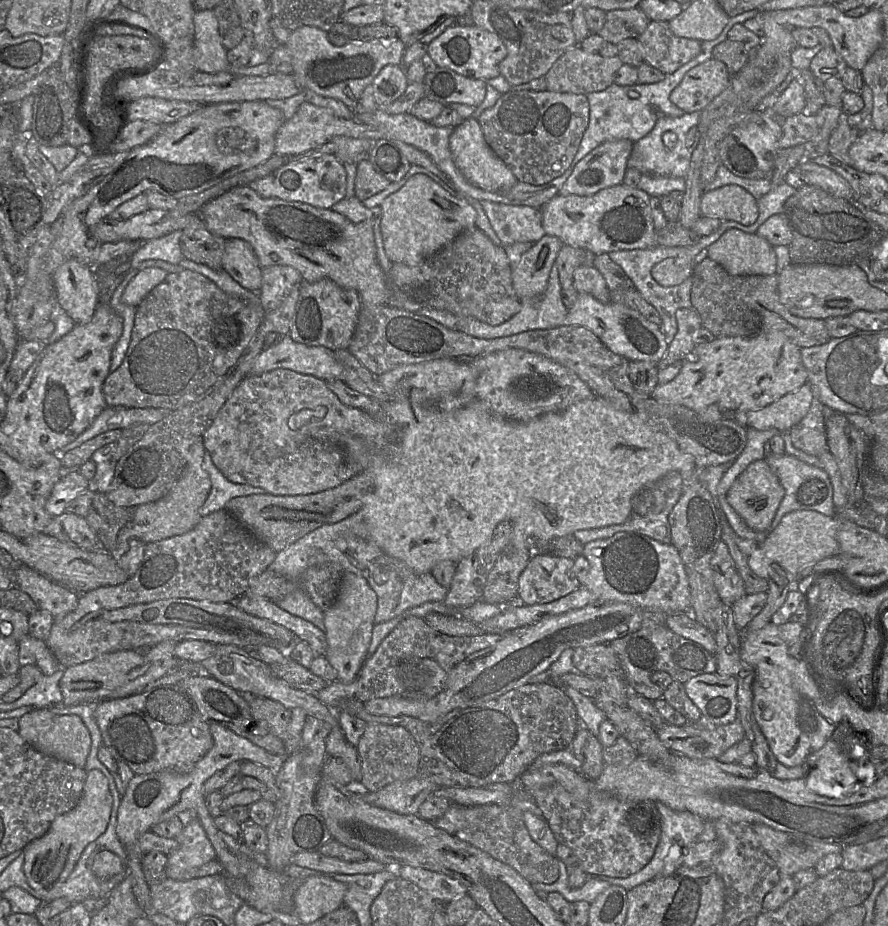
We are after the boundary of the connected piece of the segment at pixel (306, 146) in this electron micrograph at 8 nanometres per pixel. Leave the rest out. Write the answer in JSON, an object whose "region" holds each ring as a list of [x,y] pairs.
{"region":[[[304,101],[292,118],[285,120],[275,135],[274,153],[287,157],[295,157],[313,151],[325,142],[337,136],[370,139],[375,142],[386,138],[386,134],[377,127],[362,123],[358,120],[345,119],[334,115],[328,108],[313,105]]]}

